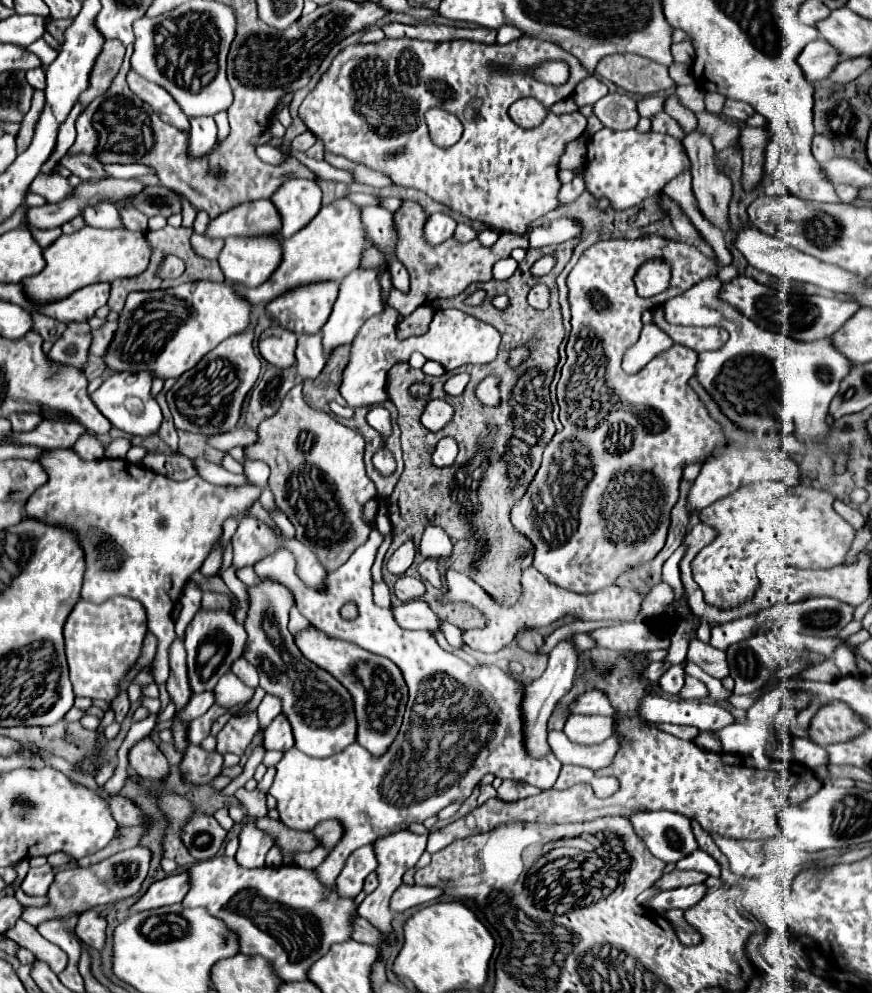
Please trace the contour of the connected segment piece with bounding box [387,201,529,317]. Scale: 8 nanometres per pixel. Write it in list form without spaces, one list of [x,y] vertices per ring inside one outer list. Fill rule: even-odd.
[[[413,201],[403,203],[403,207],[395,213],[395,223],[397,223],[397,229],[399,229],[397,257],[409,271],[409,291],[403,293],[403,291],[393,287],[387,301],[403,317],[411,315],[421,305],[429,305],[435,299],[457,297],[471,283],[489,281],[491,279],[491,267],[493,267],[495,261],[509,257],[509,253],[515,247],[525,245],[525,249],[529,249],[527,233],[517,235],[517,233],[509,233],[509,231],[503,233],[493,247],[483,247],[479,243],[479,239],[473,239],[469,243],[457,243],[455,237],[447,239],[441,245],[429,245],[423,237],[423,227],[427,223],[427,213],[421,209],[421,205],[413,203]]]

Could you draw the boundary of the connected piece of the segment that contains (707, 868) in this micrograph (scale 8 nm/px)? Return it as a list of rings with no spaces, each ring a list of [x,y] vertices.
[[[701,849],[691,853],[683,861],[677,861],[677,869],[697,869],[697,871],[703,871],[705,875],[711,875],[711,877],[719,877],[721,875],[719,863],[709,853],[701,851]]]

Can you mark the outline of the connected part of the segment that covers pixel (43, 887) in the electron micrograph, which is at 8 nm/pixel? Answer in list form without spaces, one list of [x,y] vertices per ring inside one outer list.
[[[45,863],[43,867],[37,867],[37,869],[29,869],[27,877],[23,879],[21,883],[21,889],[27,893],[27,895],[45,895],[49,885],[53,883],[55,879],[55,871],[49,863]]]

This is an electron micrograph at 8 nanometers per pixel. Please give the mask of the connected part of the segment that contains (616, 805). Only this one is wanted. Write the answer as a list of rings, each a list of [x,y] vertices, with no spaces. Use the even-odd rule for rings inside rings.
[[[631,653],[631,661],[621,659],[617,669],[611,675],[597,675],[587,671],[591,683],[605,691],[607,699],[615,709],[619,709],[621,719],[617,721],[617,733],[625,737],[623,749],[615,755],[615,761],[601,769],[603,775],[617,777],[619,791],[611,797],[599,799],[589,783],[573,785],[567,791],[541,791],[535,797],[527,797],[523,801],[505,803],[499,799],[489,799],[485,805],[471,811],[465,821],[463,817],[449,823],[443,829],[431,831],[429,835],[429,853],[441,851],[457,839],[465,839],[469,835],[485,833],[495,829],[497,825],[511,821],[533,821],[533,823],[583,823],[593,821],[605,815],[623,815],[631,817],[631,813],[639,811],[675,811],[689,819],[701,823],[705,831],[719,831],[727,837],[739,839],[771,839],[779,835],[777,813],[783,805],[789,805],[791,787],[783,781],[783,775],[773,769],[753,769],[745,767],[739,755],[709,753],[699,749],[693,741],[677,739],[657,727],[639,725],[639,721],[631,721],[631,701],[635,697],[645,695],[645,685],[633,679],[631,669],[641,675],[641,671],[649,665],[647,653],[635,655]]]

